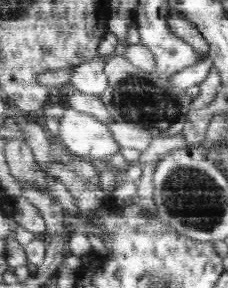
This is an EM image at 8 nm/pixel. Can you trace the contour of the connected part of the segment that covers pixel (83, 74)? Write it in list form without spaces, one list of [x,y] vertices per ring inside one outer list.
[[[99,56],[74,67],[70,85],[75,90],[100,98],[108,87],[108,76],[104,73],[104,66],[108,58]]]

